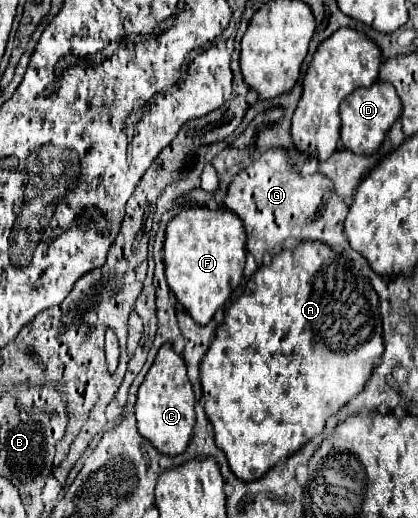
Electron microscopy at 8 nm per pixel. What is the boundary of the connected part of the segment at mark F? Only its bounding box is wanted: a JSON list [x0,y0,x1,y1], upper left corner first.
[166,208,246,324]

